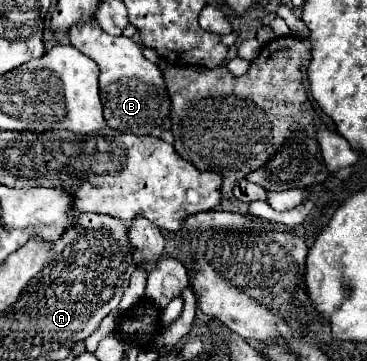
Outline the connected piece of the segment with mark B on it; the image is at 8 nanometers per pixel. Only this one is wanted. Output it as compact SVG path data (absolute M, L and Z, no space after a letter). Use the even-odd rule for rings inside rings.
M92 16L90 22L74 24L68 32L70 44L78 48L82 54L90 56L100 70L100 96L104 106L104 120L110 128L120 132L132 132L136 136L144 136L150 128L168 128L170 120L170 100L166 92L166 84L162 72L156 64L148 62L142 54L142 48L126 36L110 36L106 34Z

